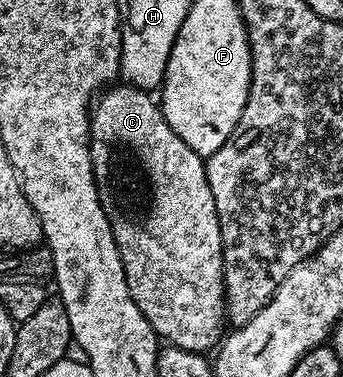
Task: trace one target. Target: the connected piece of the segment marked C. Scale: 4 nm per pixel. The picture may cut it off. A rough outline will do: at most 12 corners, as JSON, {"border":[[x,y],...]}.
{"border":[[144,89],[89,150],[131,299],[162,342],[226,328],[205,162]]}

